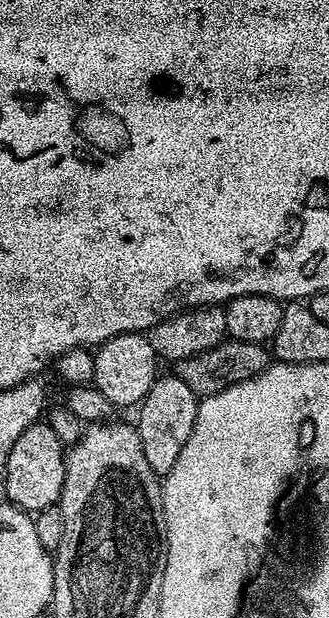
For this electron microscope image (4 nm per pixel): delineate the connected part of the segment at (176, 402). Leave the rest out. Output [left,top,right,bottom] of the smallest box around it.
[136,373,199,477]

